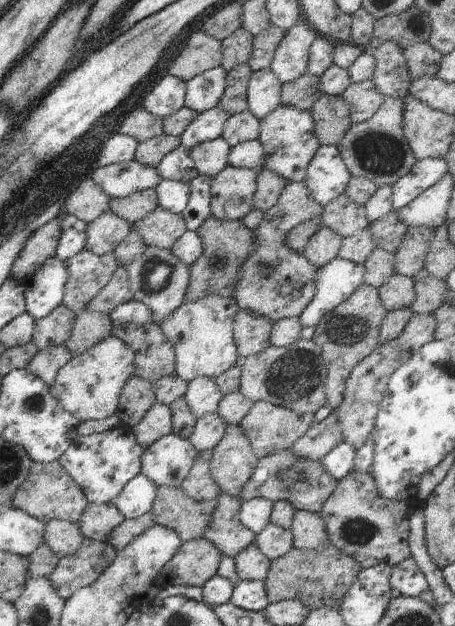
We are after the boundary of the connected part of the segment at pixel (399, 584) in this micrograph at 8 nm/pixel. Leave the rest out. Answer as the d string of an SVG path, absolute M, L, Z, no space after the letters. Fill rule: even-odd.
M410 556L397 566L392 566L389 580L395 595L420 598L423 602L435 606L435 598L431 594L427 579L418 570L413 557Z

